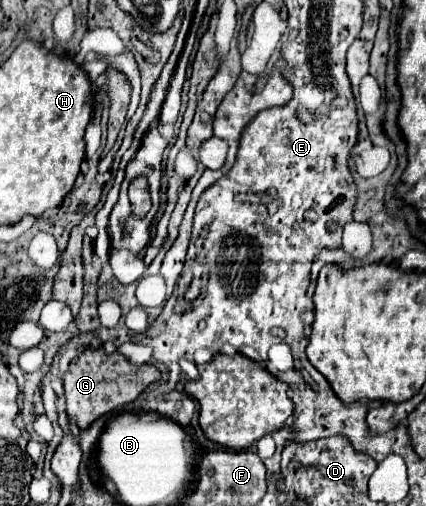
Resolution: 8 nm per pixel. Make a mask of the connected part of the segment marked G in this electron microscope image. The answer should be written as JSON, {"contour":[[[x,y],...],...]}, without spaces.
{"contour":[[[87,347],[77,359],[69,363],[69,369],[63,375],[65,399],[67,399],[67,417],[81,431],[89,429],[93,421],[103,417],[105,413],[123,407],[135,401],[151,383],[159,379],[159,369],[153,365],[131,365],[119,351],[105,355],[103,349]]]}

